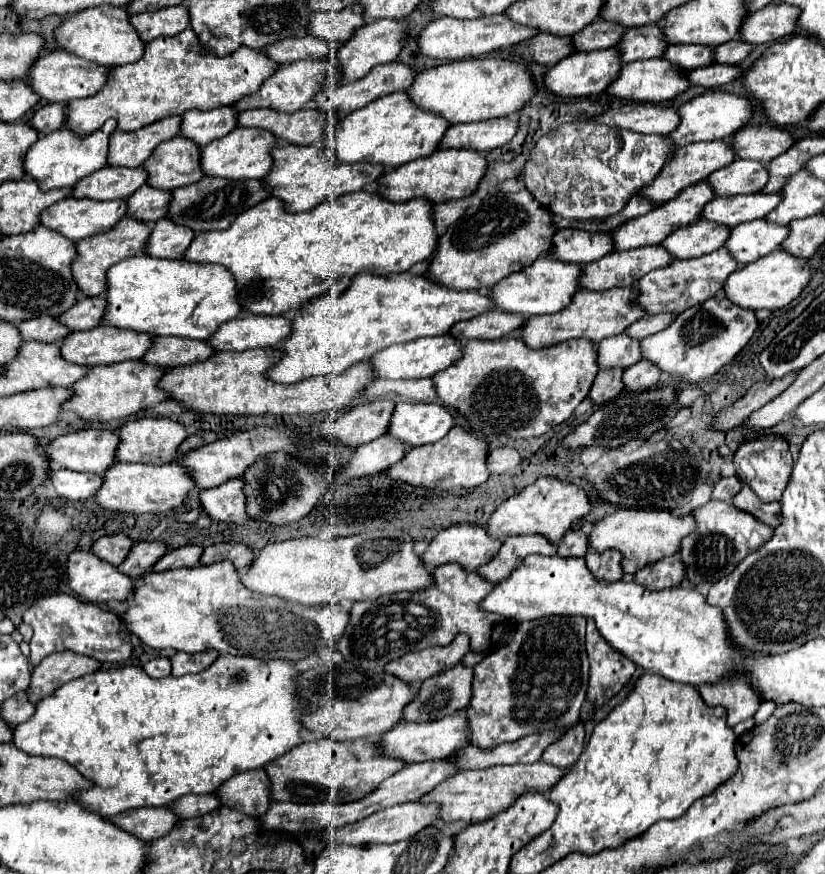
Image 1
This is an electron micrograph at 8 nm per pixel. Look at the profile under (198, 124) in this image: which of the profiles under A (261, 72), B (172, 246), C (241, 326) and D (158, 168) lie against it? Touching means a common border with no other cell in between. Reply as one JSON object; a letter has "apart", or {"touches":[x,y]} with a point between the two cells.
{"A":{"touches":[205,110]},"B":"apart","C":"apart","D":{"touches":[189,140]}}

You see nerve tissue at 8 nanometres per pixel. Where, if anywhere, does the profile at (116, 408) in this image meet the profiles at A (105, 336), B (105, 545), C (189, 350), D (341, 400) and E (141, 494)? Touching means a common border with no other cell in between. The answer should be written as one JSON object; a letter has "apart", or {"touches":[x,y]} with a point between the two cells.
{"A":{"touches":[113,363]},"B":"apart","C":{"touches":[150,364]},"D":{"touches":[160,388]},"E":"apart"}

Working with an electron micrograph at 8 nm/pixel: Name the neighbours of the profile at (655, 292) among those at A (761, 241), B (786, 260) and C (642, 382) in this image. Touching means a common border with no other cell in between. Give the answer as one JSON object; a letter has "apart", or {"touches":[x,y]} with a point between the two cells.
{"A":{"touches":[731,256]},"B":{"touches":[727,276]},"C":"apart"}

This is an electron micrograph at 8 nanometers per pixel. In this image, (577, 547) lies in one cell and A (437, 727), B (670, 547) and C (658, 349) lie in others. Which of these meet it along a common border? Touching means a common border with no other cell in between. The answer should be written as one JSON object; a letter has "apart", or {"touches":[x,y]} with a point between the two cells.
{"A":"apart","B":{"touches":[589,541]},"C":"apart"}

